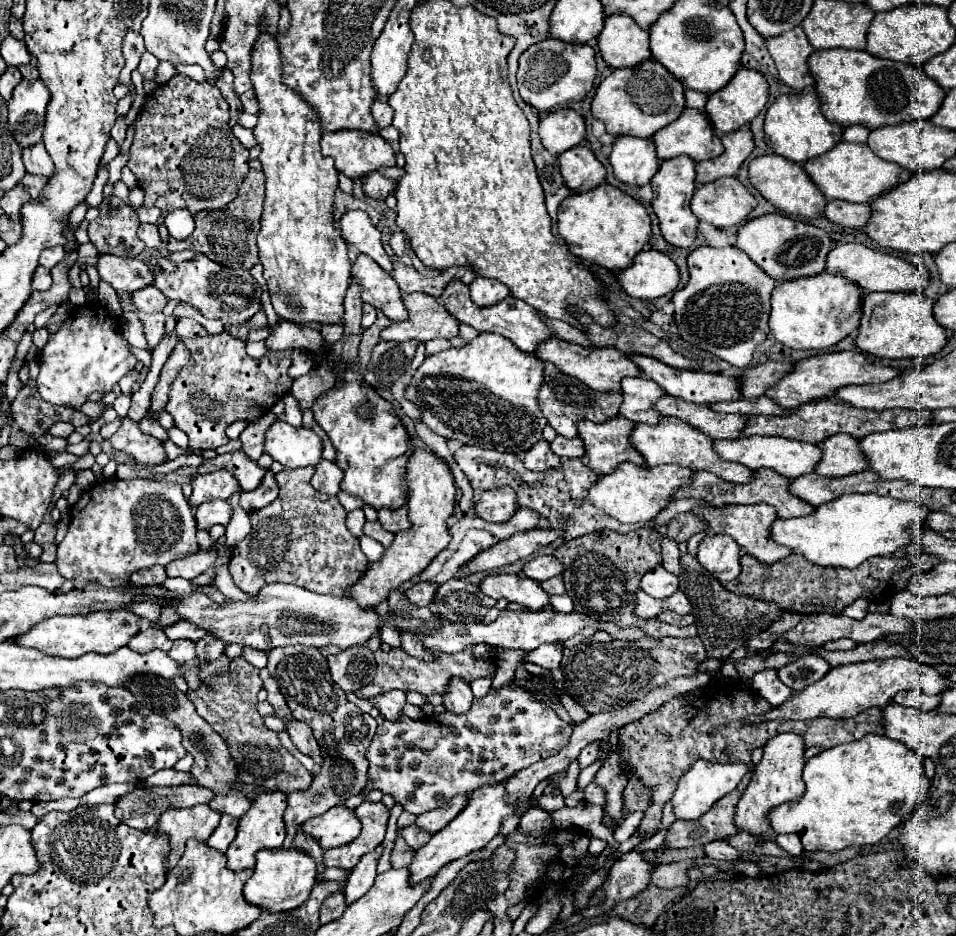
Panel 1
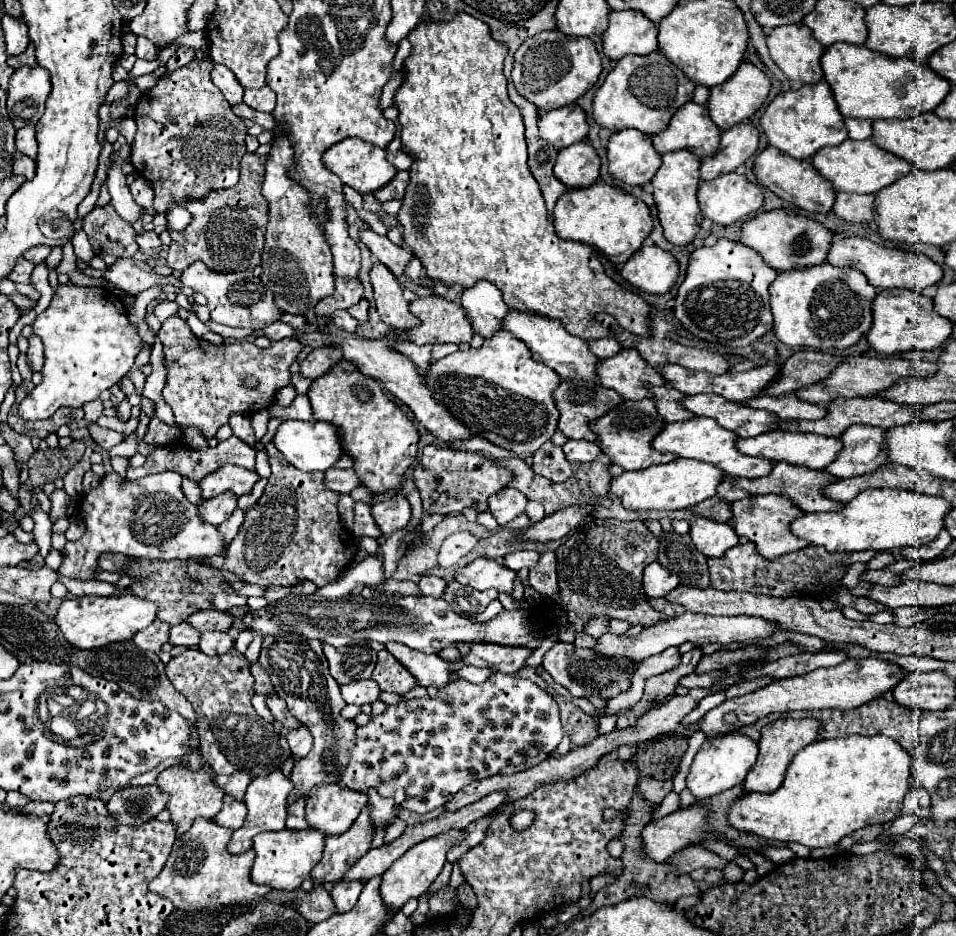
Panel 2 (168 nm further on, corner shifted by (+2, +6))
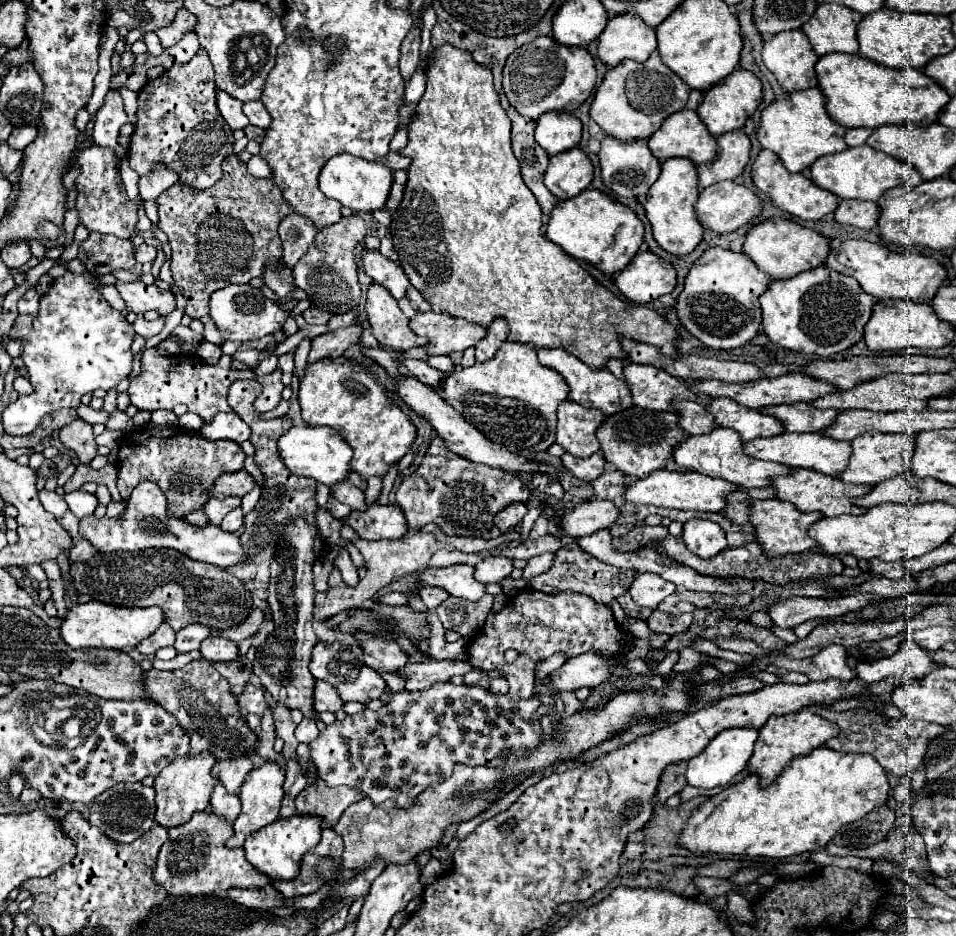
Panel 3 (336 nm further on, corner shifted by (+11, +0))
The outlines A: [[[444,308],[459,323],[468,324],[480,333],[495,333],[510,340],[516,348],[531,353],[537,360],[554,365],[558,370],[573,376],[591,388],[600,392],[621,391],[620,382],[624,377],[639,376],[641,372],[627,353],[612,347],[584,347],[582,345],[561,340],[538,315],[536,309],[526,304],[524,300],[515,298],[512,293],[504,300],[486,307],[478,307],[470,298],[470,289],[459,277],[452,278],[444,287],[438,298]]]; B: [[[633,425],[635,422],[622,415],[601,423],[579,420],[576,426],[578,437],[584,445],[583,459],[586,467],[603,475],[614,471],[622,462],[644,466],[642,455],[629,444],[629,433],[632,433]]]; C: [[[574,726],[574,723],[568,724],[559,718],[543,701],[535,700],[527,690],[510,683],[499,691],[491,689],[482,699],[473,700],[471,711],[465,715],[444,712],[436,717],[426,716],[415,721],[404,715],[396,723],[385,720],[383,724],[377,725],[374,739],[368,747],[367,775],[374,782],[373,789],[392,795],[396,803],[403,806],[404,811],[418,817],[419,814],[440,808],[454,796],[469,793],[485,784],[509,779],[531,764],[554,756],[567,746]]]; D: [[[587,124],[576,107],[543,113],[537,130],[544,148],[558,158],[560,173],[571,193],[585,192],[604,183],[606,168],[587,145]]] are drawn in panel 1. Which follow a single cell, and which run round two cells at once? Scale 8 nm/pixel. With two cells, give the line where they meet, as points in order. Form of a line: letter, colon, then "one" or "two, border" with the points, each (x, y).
A: two, border (554, 335), (541, 340), (531, 353)
B: one
C: one
D: two, border (586, 142), (577, 143), (556, 156)

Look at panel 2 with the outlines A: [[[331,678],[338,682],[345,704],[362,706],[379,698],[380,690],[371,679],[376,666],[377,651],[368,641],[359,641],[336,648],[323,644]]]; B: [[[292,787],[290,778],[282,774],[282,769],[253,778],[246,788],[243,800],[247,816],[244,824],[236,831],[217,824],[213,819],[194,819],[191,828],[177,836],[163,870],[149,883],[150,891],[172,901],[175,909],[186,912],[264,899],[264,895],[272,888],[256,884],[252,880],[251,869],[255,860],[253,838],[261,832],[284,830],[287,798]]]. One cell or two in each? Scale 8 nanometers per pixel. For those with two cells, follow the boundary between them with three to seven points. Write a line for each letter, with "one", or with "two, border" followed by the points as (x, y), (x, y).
A: two, border (370, 679), (356, 679), (339, 685)
B: two, border (233, 831), (226, 847), (232, 853), (240, 853), (250, 848), (252, 849)

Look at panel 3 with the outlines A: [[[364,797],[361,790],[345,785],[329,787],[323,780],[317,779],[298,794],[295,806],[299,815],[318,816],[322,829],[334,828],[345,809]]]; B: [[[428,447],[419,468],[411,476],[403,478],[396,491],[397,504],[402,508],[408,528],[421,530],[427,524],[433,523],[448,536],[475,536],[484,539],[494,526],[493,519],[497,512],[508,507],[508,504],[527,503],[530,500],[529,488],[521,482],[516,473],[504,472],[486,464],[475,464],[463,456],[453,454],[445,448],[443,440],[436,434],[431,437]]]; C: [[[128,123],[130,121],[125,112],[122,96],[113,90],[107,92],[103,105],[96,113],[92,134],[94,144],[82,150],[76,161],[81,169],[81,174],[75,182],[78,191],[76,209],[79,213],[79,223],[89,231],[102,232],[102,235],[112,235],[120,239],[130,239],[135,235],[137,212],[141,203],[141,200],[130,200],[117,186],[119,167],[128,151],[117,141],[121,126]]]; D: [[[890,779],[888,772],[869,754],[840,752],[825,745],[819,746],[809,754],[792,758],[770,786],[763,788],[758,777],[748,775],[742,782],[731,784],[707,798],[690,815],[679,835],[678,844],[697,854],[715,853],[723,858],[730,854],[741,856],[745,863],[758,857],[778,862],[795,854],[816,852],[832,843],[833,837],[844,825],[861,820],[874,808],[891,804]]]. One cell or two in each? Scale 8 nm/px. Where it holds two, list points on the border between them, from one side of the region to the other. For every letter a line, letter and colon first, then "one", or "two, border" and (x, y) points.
A: one
B: one
C: two, border (94, 144), (108, 147), (113, 152), (115, 163), (118, 167)
D: one

